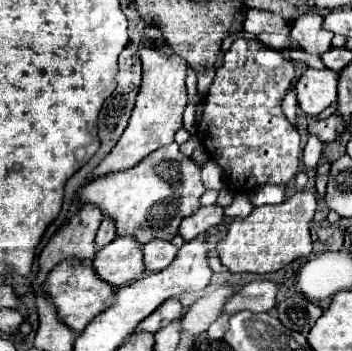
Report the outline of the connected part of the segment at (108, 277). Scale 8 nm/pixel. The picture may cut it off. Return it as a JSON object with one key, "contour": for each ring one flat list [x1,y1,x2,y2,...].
{"contour":[[118,235,112,243,102,247,94,257,94,269,98,277,114,287,124,287,136,281,144,273,142,245,136,237]]}

